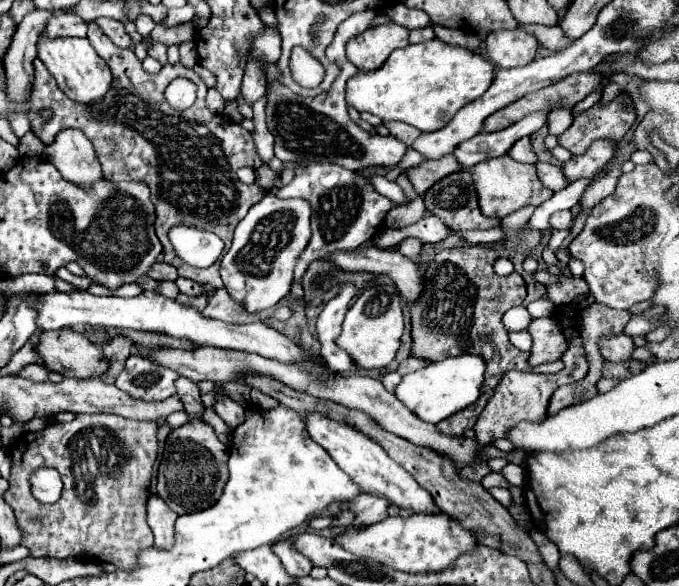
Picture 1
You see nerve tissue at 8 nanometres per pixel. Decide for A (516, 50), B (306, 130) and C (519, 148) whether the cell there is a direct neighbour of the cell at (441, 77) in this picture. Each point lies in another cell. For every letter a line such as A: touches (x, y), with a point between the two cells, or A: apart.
A: touches (491, 62)
B: touches (345, 88)
C: apart

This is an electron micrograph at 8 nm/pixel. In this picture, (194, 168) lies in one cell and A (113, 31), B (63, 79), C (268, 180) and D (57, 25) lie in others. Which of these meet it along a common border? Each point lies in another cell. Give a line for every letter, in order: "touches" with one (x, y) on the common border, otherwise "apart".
A: touches (109, 37)
B: touches (65, 93)
C: touches (261, 187)
D: touches (87, 28)

